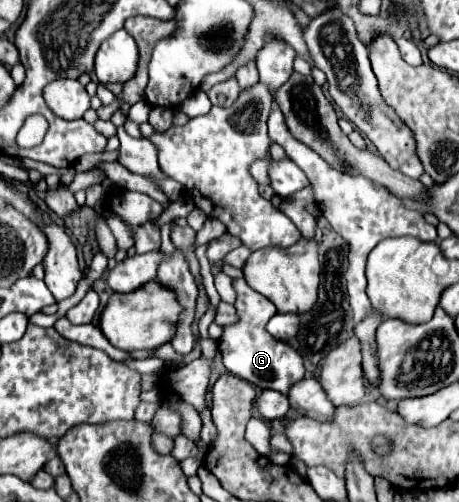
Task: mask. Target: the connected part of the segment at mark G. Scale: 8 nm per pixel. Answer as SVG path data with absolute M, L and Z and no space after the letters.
M235 279L233 281L237 299L235 299L235 309L237 309L237 321L233 325L227 325L223 329L223 335L219 339L219 351L223 357L223 365L227 367L229 373L257 385L263 389L277 389L281 393L287 393L289 387L297 381L303 379L305 367L301 355L287 343L273 339L273 335L267 333L265 325L269 319L277 313L275 305L253 291L245 279Z

